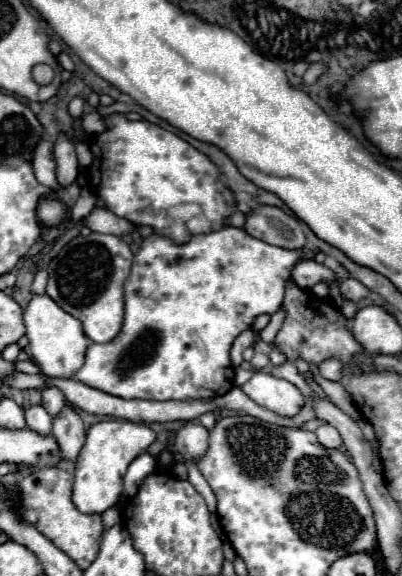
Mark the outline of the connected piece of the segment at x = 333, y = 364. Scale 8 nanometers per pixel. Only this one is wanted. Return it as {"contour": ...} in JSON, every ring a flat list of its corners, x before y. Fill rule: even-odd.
{"contour":[[327,358,319,364,319,370,321,370,323,378,333,380,333,382,341,380,341,368,343,368,343,364,341,364,339,358]]}

